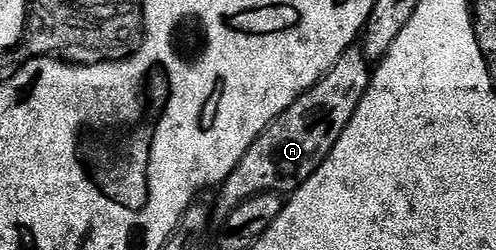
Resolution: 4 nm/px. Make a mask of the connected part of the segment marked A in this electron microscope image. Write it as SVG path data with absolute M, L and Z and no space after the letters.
M349 52L338 56L338 60L334 60L334 68L330 68L326 76L319 78L315 86L309 88L302 96L298 96L298 100L294 100L294 104L290 104L290 108L286 108L282 116L274 119L260 133L260 138L254 140L254 144L250 144L250 148L246 148L246 156L238 160L234 172L230 172L228 179L221 182L218 187L220 195L216 198L216 210L214 206L215 217L217 214L217 219L227 218L231 210L259 194L275 192L284 196L306 184L306 180L310 180L310 176L314 176L317 168L324 163L326 156L330 156L334 144L338 144L338 136L346 132L346 124L350 124L350 120L358 112L358 104L362 104L362 96L366 96L366 88L372 76L373 71L370 69L368 58L362 52Z

